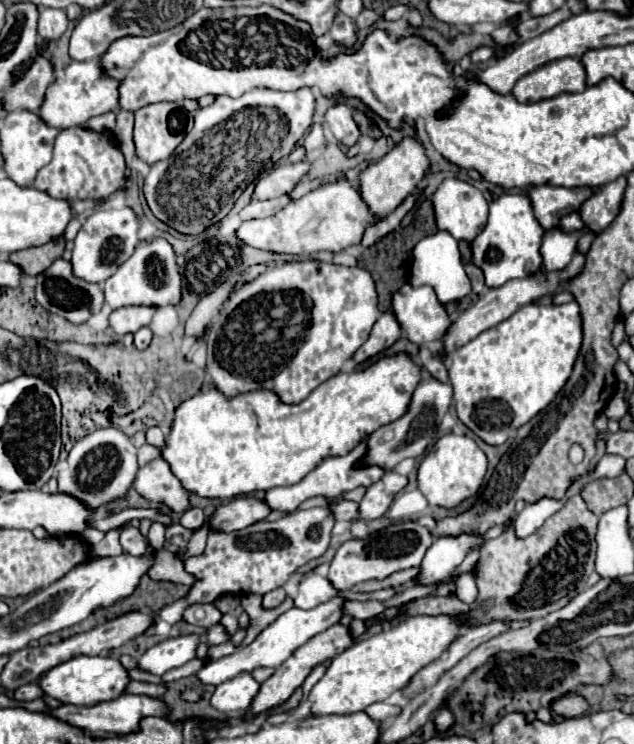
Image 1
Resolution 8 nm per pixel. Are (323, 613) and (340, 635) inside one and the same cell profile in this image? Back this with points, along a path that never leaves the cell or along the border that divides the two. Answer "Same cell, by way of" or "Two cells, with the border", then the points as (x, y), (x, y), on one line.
Two cells, with the border (289, 658), (316, 634), (320, 634), (320, 632), (324, 632), (324, 630), (331, 628), (334, 624), (340, 623)

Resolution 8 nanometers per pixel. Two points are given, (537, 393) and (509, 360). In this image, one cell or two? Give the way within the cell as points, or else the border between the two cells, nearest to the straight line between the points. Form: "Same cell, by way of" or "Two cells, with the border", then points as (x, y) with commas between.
Same cell, by way of (529, 370)

